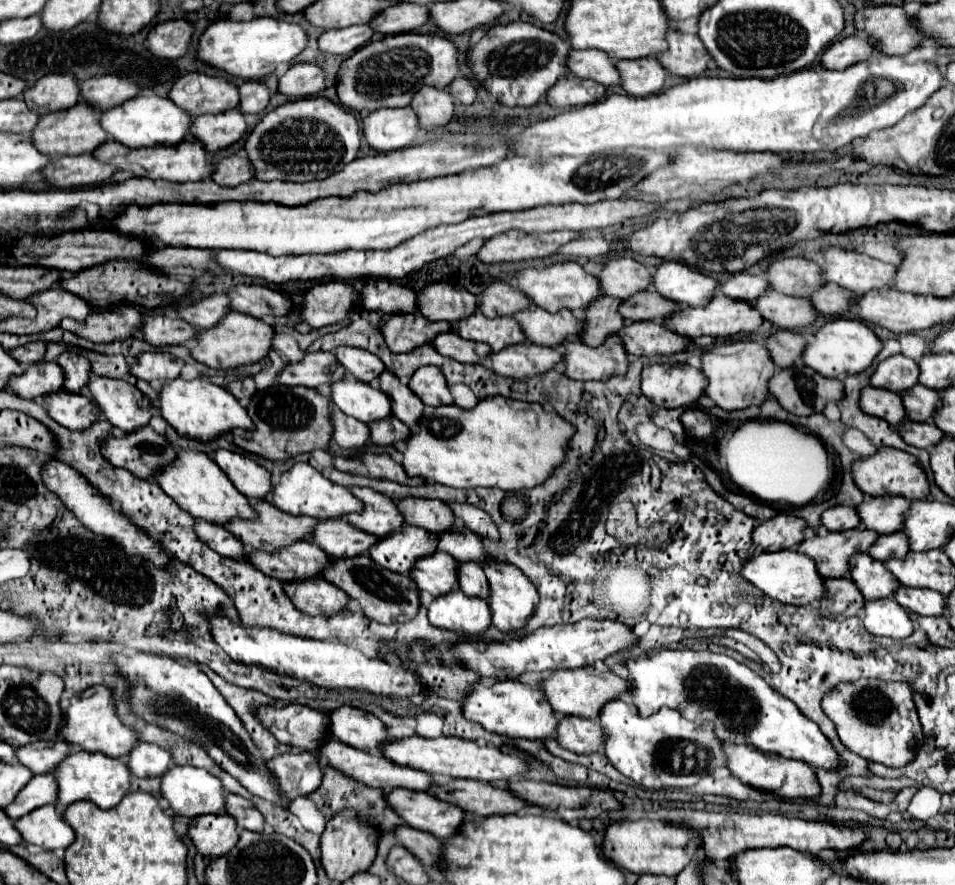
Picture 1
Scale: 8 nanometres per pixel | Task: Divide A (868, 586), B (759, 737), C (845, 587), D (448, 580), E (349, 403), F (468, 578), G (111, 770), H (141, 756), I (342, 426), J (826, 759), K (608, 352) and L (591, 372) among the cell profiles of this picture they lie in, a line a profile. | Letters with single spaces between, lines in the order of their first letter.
A
B J
C
D
E
F
G
H
I
K L

